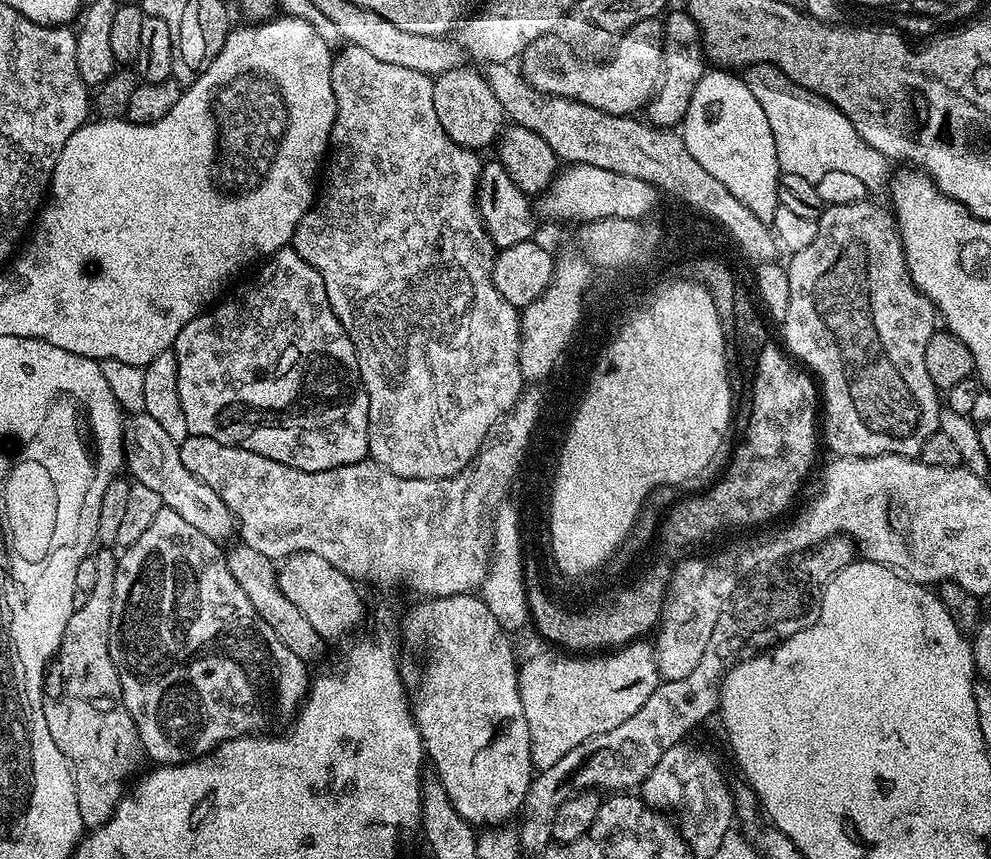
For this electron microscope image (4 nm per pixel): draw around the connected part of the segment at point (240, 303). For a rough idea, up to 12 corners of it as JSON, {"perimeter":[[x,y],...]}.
{"perimeter":[[291,246],[182,326],[189,436],[368,456],[368,395]]}

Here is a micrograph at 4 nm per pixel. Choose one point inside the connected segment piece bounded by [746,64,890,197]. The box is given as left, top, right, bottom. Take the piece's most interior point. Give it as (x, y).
(813, 138)

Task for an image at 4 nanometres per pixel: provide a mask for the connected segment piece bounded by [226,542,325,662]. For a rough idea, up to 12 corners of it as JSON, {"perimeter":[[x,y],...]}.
{"perimeter":[[233,543],[230,574],[286,650],[311,662],[325,641],[282,594],[273,557]]}

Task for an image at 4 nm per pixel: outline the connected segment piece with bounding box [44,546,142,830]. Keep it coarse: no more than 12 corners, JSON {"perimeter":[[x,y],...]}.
{"perimeter":[[94,556],[44,673],[88,830],[142,761],[108,649],[118,556]]}

